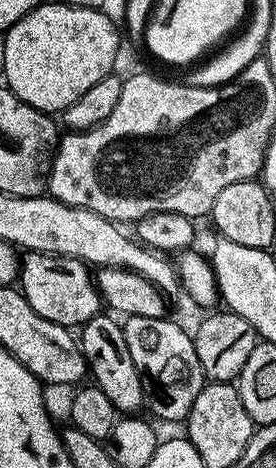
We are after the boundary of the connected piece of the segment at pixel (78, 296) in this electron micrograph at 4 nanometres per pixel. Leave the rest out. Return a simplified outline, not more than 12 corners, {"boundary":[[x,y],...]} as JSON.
{"boundary":[[24,253],[17,286],[53,324],[101,313],[92,267]]}

